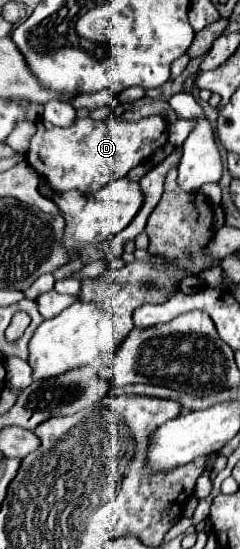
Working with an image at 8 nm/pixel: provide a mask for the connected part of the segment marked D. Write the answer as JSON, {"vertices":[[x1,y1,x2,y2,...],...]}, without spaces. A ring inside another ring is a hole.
{"vertices":[[160,115,144,117,140,121,126,121,120,117,94,121,86,117,86,119,76,119,70,127,54,127,46,121,36,121,36,133,30,139,26,161,40,177,44,177,44,181,48,181,48,185,53,190,53,197,56,193,79,191,86,196,87,203,88,196,94,194,94,191,98,191,100,187,104,187,114,179,126,177,130,169,144,163,156,149,164,147,166,139,168,139,168,123]]}

